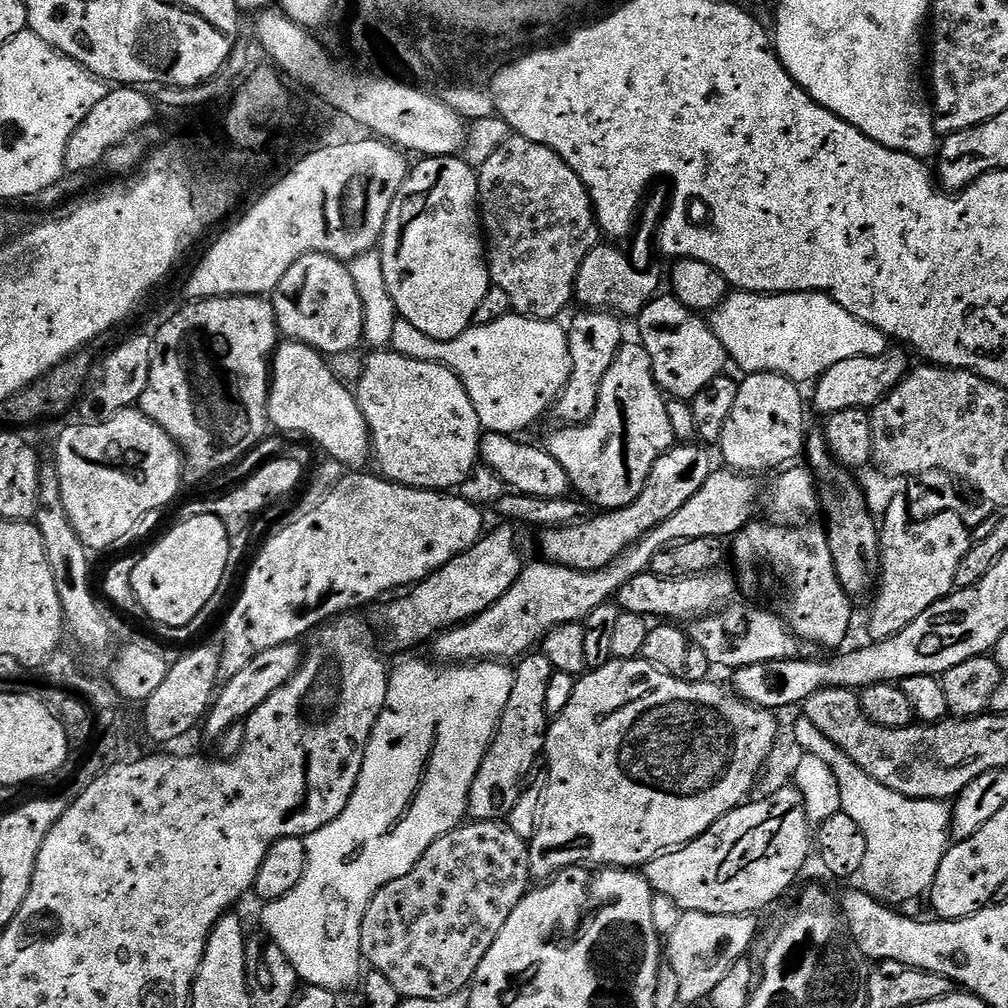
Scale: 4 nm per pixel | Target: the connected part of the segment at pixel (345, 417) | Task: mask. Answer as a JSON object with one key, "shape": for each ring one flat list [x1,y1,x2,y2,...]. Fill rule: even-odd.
{"shape":[[288,340,272,357,272,388,268,392,268,422,280,432,309,436,345,469,360,470,372,456,372,436,356,401,355,391,331,373,329,361,308,344]]}

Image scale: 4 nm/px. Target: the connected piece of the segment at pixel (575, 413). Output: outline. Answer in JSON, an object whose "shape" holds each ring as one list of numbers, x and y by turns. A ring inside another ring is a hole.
{"shape":[[580,310,577,313,572,325,569,323,566,328,570,346,570,378,554,405,554,413,564,426,585,424,592,417,598,406,602,378,606,378,606,370,610,370,626,340,624,328,620,325,623,324,621,317,616,313,603,310]]}

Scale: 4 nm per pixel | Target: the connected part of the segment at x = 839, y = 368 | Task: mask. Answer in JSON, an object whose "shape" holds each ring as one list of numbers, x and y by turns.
{"shape":[[889,350,883,352,881,356,855,356,854,358,846,358,846,362,838,362,835,366,830,366,830,370,818,377,815,381,812,396,810,392,810,404,821,412,821,417,827,418,838,414,838,410,850,410,851,408,867,408,871,409,877,402,883,400,889,392,892,392,904,380,910,371,910,363,900,352]]}

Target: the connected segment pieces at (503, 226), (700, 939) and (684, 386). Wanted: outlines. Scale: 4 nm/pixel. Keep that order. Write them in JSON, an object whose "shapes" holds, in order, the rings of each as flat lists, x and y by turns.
{"shapes":[[[515,134,509,135,508,140,502,142,502,146,498,146,498,150,494,150,494,154,490,154,490,158,486,158,484,164,479,165,478,179,480,181,480,215,482,228,487,236,486,255,491,283,510,297,510,306,515,315,529,316,535,320,556,320,559,317,559,312,568,303,570,305,573,303,578,270,582,266,586,254,590,254,590,250,594,250,602,240,600,225,596,222,596,209,592,207,592,199,586,186,580,181,578,174,574,174,574,170,570,170,570,166,566,166,563,158,554,154,554,150,550,150,538,142,530,142,530,138,522,138]],[[685,912,681,920,666,936,666,962,678,974,678,994,681,1005,707,1001,708,995,726,978,726,974,749,954,748,947,756,940,755,915,746,914,698,914]],[[657,295,635,317,634,324,640,331,639,343,644,345,646,354,650,354,656,384,665,397,691,402,714,378,723,375,728,351,718,342,711,323,691,312,675,296]]]}

